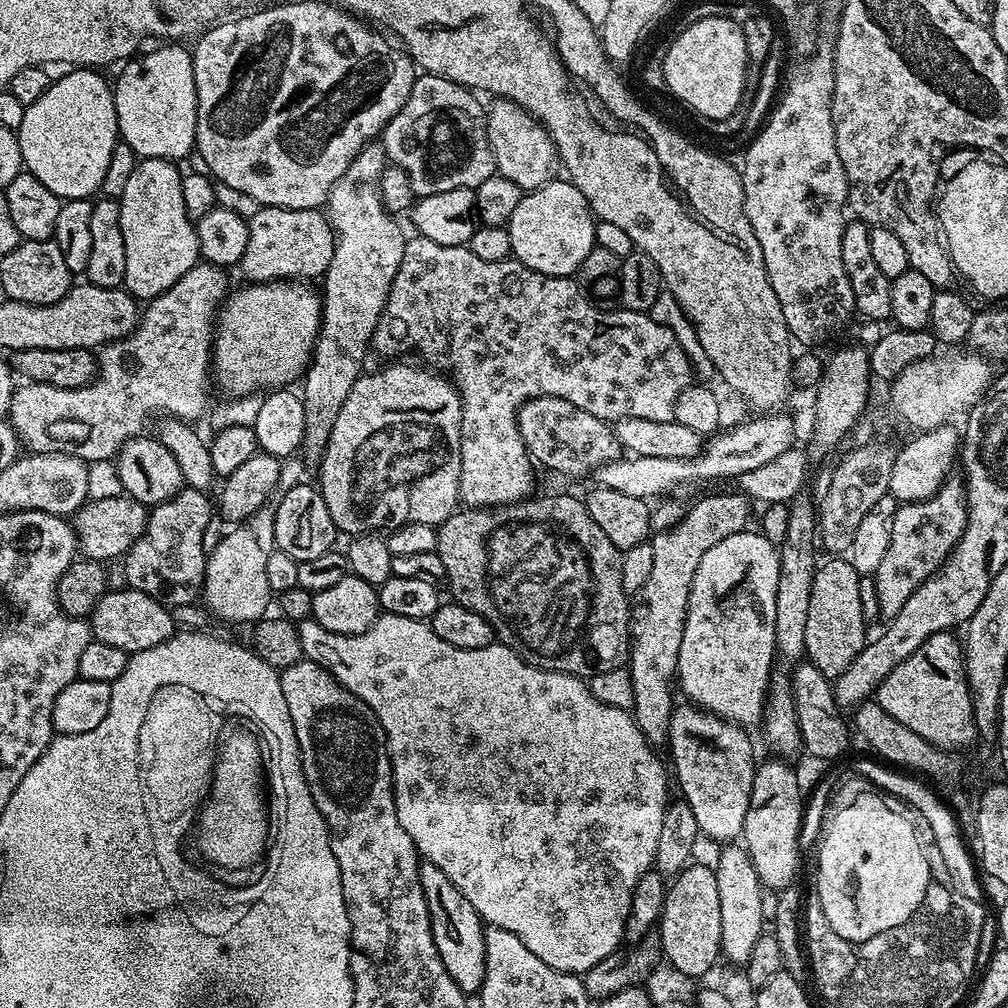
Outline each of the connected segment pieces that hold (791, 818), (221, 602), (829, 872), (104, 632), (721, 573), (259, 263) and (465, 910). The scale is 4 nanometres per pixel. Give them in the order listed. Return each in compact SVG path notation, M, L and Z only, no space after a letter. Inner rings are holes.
M772 758L765 764L757 763L752 773L752 789L750 790L750 806L746 810L742 847L750 854L754 862L754 870L758 870L758 878L765 889L779 890L790 886L797 879L796 871L800 868L800 827L806 796L800 793L800 780L784 758Z
M269 502L258 506L250 518L243 521L233 532L228 532L216 544L216 549L209 551L204 566L204 591L202 604L205 604L214 615L228 624L248 624L261 619L264 612L274 600L274 593L270 590L270 582L266 582L266 562L270 554L277 551L276 539L274 538L274 518L276 517L276 504Z
M872 792L856 797L845 808L838 809L836 813L833 811L818 841L820 865L816 868L814 891L822 902L822 910L826 913L830 926L834 926L835 932L844 932L842 938L856 936L856 940L860 940L863 936L872 936L872 932L880 932L880 928L888 928L888 924L900 924L900 920L904 920L904 916L908 916L908 912L912 912L912 908L916 908L916 900L920 900L920 896L924 896L924 880L928 880L928 868L924 868L924 856L920 856L920 848L916 844L911 819L907 815L903 816L902 813L888 808L887 802L889 803L889 801L887 799L884 799L885 801L876 800L877 793Z
M130 587L116 591L107 591L97 602L90 614L90 627L93 637L110 646L118 646L129 654L150 650L150 646L158 646L168 636L173 635L173 613L150 594L142 594ZM169 612L169 613L168 613Z
M745 530L722 538L711 550L706 550L694 582L690 586L686 630L682 630L682 647L678 650L675 679L678 688L689 696L695 707L712 712L732 724L759 725L764 719L764 705L772 683L774 661L777 659L774 638L774 601L778 599L780 554L759 530Z
M260 206L253 216L247 217L250 238L246 241L246 254L242 254L238 271L245 276L248 284L269 284L272 280L299 280L312 282L312 279L323 277L330 266L330 258L334 258L336 233L332 231L332 223L321 209L290 210L289 208L269 208Z
M421 859L418 878L422 882L422 894L426 898L430 914L434 946L438 946L442 966L446 966L450 978L454 978L454 982L465 994L479 993L486 974L484 921L480 919L478 910L470 906L466 894L462 894L462 890L458 890L458 886L454 886L454 882L450 882L450 877L434 862Z

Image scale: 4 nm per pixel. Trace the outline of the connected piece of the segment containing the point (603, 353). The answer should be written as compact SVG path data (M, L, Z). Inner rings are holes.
M419 234L405 239L404 241L404 253L402 254L402 266L398 266L398 274L394 274L394 282L390 286L390 294L388 295L388 301L384 307L383 314L380 315L380 321L378 326L374 330L372 335L371 347L376 348L382 355L388 356L384 358L400 358L403 352L416 352L420 351L425 356L423 359L427 361L429 365L435 366L439 371L447 374L452 383L456 385L458 391L460 391L460 405L462 406L462 426L460 427L460 499L467 507L470 508L495 508L502 504L516 504L520 500L529 499L533 495L534 489L532 489L532 468L534 469L534 461L531 456L528 455L528 451L524 448L522 438L518 434L518 426L516 425L516 412L524 405L528 400L533 400L539 396L553 396L554 398L566 398L566 402L574 402L574 406L582 406L582 410L587 410L590 414L594 414L594 418L599 420L606 420L609 422L615 422L622 418L650 418L650 422L666 422L667 420L674 420L674 402L678 398L678 394L682 394L682 390L686 390L689 384L694 380L694 369L690 361L688 361L688 355L682 350L682 346L678 342L678 338L674 338L674 334L666 327L662 326L658 322L654 322L651 315L647 312L635 312L629 308L622 308L619 306L613 307L613 312L607 312L607 307L601 306L599 303L594 302L593 297L589 295L587 291L575 279L566 276L547 276L542 274L538 270L534 270L530 266L526 266L521 260L515 258L509 258L502 262L486 262L482 258L476 257L472 251L466 246L438 246L438 242L430 242L430 238L421 236Z

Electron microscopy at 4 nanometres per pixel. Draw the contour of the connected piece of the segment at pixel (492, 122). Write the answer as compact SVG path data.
M497 99L493 108L487 109L488 137L492 153L496 159L496 171L499 175L518 182L525 190L541 188L553 179L555 168L558 168L558 157L552 137L543 124L537 122L531 112L519 108L512 100Z

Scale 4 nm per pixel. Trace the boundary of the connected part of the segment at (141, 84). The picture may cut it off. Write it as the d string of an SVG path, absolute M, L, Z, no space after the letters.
M164 42L153 52L137 55L129 59L119 69L120 81L115 81L112 97L116 107L116 117L120 127L119 139L136 151L137 157L149 160L170 160L180 162L183 156L193 155L196 146L196 119L198 118L198 98L194 86L194 66L192 54L180 42Z

